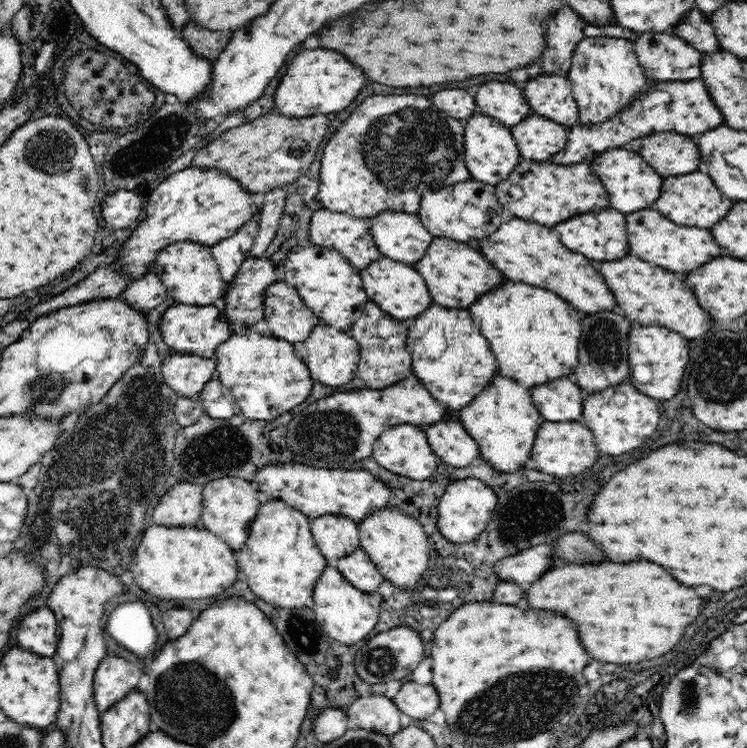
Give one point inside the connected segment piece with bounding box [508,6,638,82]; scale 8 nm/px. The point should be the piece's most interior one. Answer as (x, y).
(566, 28)

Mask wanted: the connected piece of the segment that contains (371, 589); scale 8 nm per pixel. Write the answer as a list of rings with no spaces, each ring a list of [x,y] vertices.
[[[362,548],[352,551],[352,554],[340,558],[334,564],[346,580],[350,581],[358,590],[367,593],[375,594],[378,586],[385,580]]]

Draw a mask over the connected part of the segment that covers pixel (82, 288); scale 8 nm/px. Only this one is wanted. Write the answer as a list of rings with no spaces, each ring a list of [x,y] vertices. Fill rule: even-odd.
[[[109,266],[98,267],[96,272],[86,276],[82,282],[70,286],[68,290],[60,292],[50,300],[42,300],[40,304],[35,304],[30,310],[24,311],[20,318],[27,319],[30,314],[41,317],[68,306],[76,306],[92,300],[104,300],[104,298],[117,298],[129,284],[129,280],[115,274]]]

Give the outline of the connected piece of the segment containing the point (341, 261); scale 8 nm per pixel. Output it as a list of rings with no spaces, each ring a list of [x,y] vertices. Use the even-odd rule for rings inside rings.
[[[316,245],[294,247],[275,273],[278,280],[287,282],[296,289],[304,304],[328,327],[348,332],[364,312],[364,304],[368,298],[364,294],[360,274],[335,250]]]

